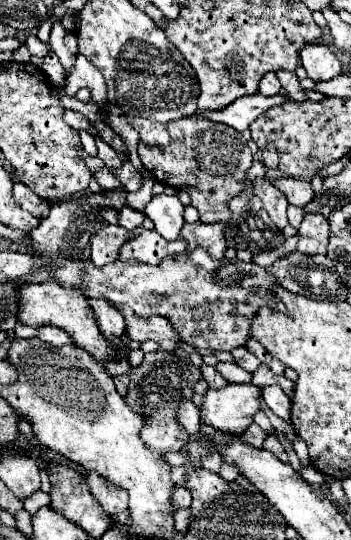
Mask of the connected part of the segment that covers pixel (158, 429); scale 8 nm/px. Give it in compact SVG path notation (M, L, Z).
M182 345L178 353L170 353L162 349L154 353L146 353L144 361L138 367L132 367L128 377L130 377L130 387L124 399L136 413L144 415L146 425L140 431L142 441L158 455L164 455L168 451L180 451L188 437L184 435L184 429L178 423L178 405L182 399L192 397L194 383L202 377L200 369L192 365L186 347Z

